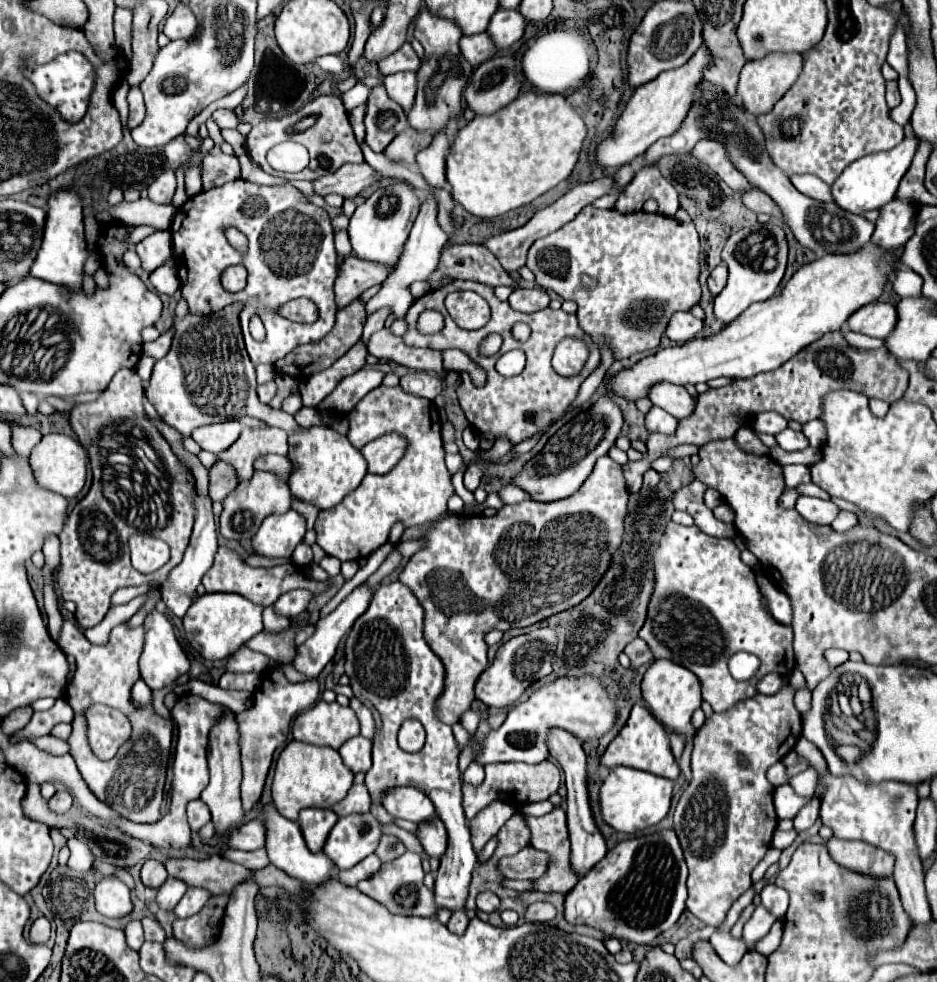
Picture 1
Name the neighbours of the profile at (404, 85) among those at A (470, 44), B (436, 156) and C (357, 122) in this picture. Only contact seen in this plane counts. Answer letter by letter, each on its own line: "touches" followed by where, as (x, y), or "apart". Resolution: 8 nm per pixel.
A: apart
B: apart
C: apart

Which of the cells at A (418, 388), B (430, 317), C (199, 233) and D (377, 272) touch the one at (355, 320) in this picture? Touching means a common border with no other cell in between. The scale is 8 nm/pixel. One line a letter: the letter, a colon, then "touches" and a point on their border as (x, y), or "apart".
A: apart
B: apart
C: touches (313, 342)
D: touches (349, 303)

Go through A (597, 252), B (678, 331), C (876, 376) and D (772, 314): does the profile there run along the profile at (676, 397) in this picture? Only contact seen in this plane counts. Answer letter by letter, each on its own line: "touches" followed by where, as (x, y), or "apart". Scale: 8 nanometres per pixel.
A: apart
B: apart
C: touches (692, 413)
D: touches (664, 381)

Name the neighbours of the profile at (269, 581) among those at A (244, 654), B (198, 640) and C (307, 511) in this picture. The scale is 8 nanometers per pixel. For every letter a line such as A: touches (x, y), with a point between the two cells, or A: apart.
A: apart
B: touches (239, 595)
C: apart

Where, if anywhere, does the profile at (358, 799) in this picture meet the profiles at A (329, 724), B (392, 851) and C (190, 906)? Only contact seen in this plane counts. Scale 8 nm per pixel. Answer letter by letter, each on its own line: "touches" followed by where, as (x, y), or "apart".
A: apart
B: apart
C: apart

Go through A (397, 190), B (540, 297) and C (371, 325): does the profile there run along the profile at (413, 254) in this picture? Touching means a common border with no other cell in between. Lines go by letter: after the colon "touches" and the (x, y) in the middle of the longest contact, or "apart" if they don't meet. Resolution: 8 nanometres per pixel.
A: touches (409, 232)
B: apart
C: touches (379, 308)

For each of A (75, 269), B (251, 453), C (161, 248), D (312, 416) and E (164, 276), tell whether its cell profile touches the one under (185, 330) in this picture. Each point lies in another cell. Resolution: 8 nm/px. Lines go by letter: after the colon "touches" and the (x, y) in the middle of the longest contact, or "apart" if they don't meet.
A: apart
B: touches (279, 427)
C: apart
D: touches (296, 421)
E: apart

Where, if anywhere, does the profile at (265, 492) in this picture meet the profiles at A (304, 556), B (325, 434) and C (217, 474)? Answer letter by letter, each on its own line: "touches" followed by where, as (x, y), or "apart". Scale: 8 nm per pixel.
A: apart
B: touches (288, 488)
C: touches (232, 491)

